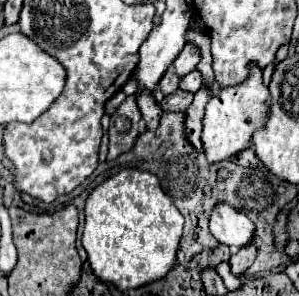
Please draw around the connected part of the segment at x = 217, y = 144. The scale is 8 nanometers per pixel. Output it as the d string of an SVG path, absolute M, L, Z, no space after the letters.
M251 63L249 77L235 87L221 87L217 95L213 95L205 107L203 117L203 149L211 163L231 159L235 153L243 151L251 135L267 123L269 117L269 89L263 83L263 71L257 63Z

